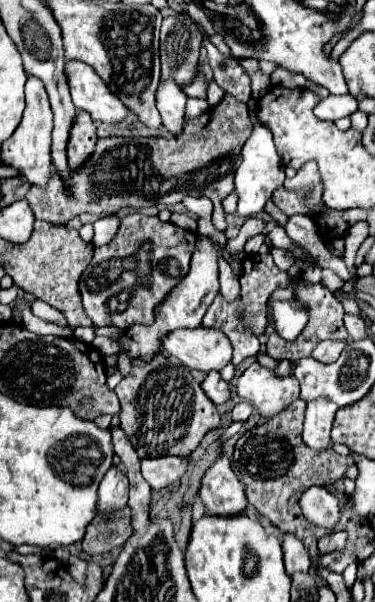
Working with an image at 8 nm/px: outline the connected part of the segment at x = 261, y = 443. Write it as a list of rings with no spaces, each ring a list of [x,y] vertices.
[[[296,399],[282,415],[264,421],[248,429],[236,443],[234,449],[234,471],[240,481],[246,485],[248,503],[256,507],[256,511],[268,517],[280,531],[294,533],[308,547],[310,557],[318,555],[318,539],[324,529],[310,525],[310,521],[302,515],[298,505],[298,497],[302,491],[310,489],[318,483],[336,483],[344,471],[354,463],[350,457],[338,455],[336,451],[314,451],[302,443],[302,423],[304,423],[306,403]]]

